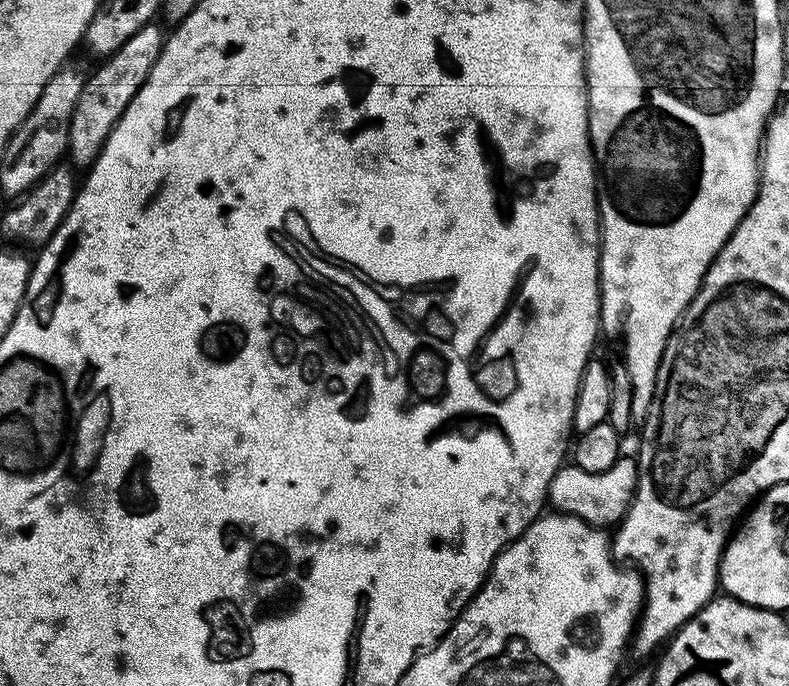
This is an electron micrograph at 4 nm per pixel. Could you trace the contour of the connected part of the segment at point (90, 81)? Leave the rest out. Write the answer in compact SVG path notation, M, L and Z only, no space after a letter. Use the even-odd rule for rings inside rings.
M153 22L142 26L138 34L126 38L120 49L112 56L101 59L93 72L87 73L87 80L78 94L77 105L74 106L73 117L70 118L70 138L67 155L72 156L71 163L77 169L87 170L100 157L100 151L108 141L114 126L126 114L126 106L142 90L150 70L154 70L154 62L158 62L160 51L164 49L166 32L159 23Z

